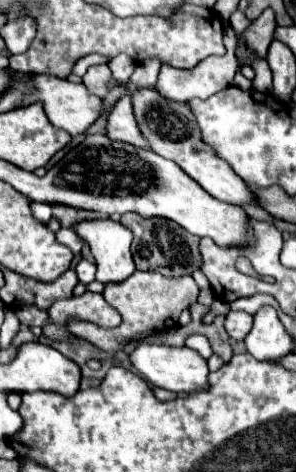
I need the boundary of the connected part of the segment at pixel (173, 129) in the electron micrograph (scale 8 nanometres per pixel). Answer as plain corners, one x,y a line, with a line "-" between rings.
147,88
133,94
133,110
135,110
139,128
155,154
179,164
181,170
185,170
193,180
197,180
197,184
201,184
201,188
205,188
205,192
209,192
217,200
229,202
235,206
259,206
251,188
229,168
227,162
217,158
213,150
201,142
199,128
187,104
169,102
161,98
155,88

